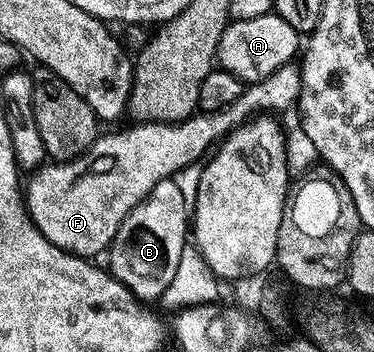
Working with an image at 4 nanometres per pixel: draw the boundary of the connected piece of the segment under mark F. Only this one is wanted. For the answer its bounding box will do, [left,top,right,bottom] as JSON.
[24,63,302,258]

